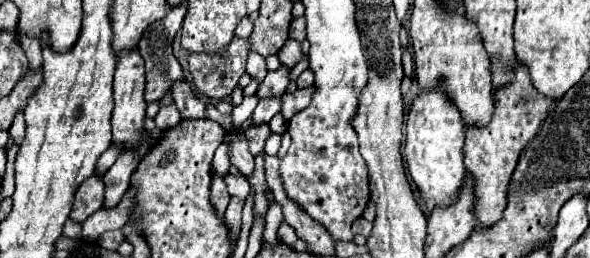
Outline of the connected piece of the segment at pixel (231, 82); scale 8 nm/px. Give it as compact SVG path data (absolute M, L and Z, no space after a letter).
M233 38L223 56L211 54L191 54L189 70L195 88L215 100L227 98L237 86L241 74L245 72L247 54L251 52L249 40Z

